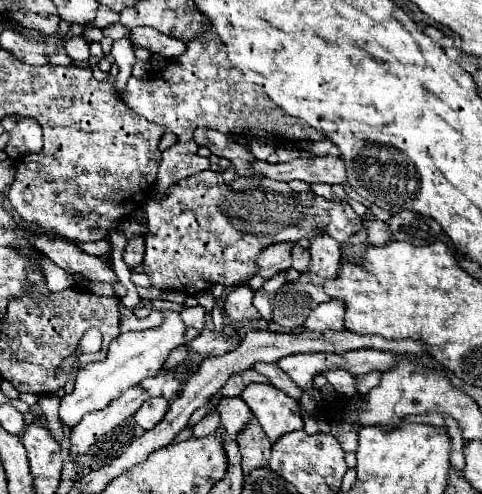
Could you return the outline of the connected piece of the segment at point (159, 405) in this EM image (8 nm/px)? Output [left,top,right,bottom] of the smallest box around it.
[135,398,169,430]

